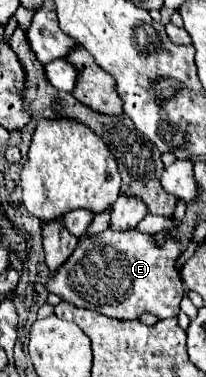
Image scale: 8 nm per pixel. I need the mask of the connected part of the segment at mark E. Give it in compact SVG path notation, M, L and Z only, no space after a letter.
M104 230L98 236L84 238L78 242L74 254L48 282L48 290L72 302L78 308L96 310L104 316L118 318L118 320L134 320L140 318L144 312L156 314L158 318L174 318L180 312L180 300L184 296L180 274L174 268L180 254L182 254L180 240L172 236L166 238L164 244L156 244L150 234L140 234L136 230L126 230L126 232Z

